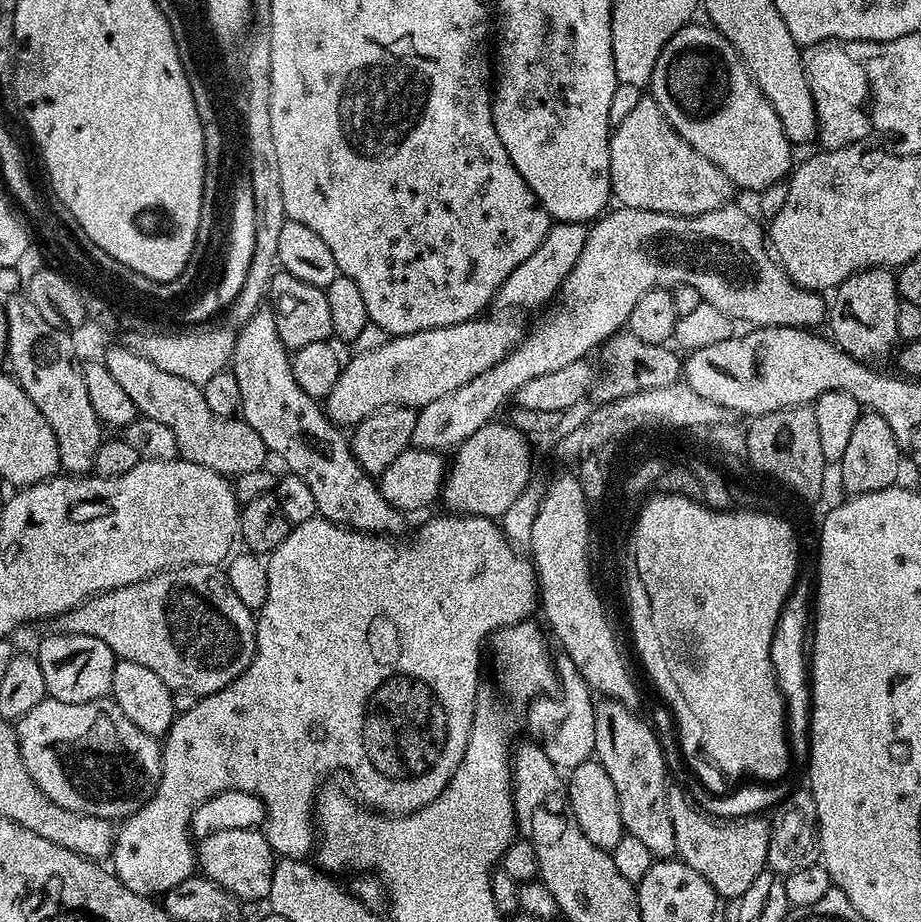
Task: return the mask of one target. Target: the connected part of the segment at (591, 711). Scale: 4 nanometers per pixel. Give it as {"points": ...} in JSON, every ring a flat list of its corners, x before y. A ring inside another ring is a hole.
{"points":[[563,652,554,660,560,696,541,694,531,701,528,711,529,736,561,771,568,772,589,760,595,753,596,702,594,694,578,668]]}

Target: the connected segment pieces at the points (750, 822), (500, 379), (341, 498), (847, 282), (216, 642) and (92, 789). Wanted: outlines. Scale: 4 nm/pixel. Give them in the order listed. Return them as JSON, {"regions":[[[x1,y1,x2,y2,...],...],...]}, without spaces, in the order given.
{"regions":[[[676,786,668,789,668,809,674,822,676,856,683,860,686,866,698,870,698,874,702,874,702,878,710,882,717,897,740,897,743,892,750,890,754,878,766,871,770,827,767,819,759,815,729,818,709,814,703,807,695,808,688,801,687,794]],[[725,202,718,210,710,210,697,216,675,216,669,212,651,212,623,206,605,211,588,228,582,254,578,254,574,270,570,270,570,274,564,279,558,299,543,313,544,321,533,332,531,329,524,339,506,354,506,358,502,358,502,362,478,374,474,382,466,382,466,386,458,386,458,390,442,394,442,398,434,398,434,402,419,409,414,422,412,444,417,448,439,453,443,453,444,448,455,450,461,447,464,440,470,438,470,434,480,432,482,426,495,417,492,415,504,402,507,399,509,401,522,386,526,386,526,382,539,378,541,374,554,374,570,366,570,362,585,359,589,355,587,352,592,352,595,348,597,351,604,341,627,325,634,306,638,306,638,298,642,298,642,294,652,288,671,290,679,284,694,286,703,303,718,306,718,310,722,310,722,314,729,316,733,322,745,320,748,326,808,328,816,326,812,324,818,323,819,320,821,323,826,316,826,300,820,297,823,295,819,291,800,287,785,274,784,268,774,259,766,243,765,229,762,224,760,228,759,224,761,221,753,216,746,209,739,208,736,202]],[[271,311,256,312,246,323,239,325,236,341,232,351,230,370,234,378,238,378,238,390,242,390,239,415,255,432,258,438,267,446,273,457,277,456,285,464,291,475,302,478,306,486,314,494,316,511,325,520,334,522,345,528,352,528,355,532,371,532,373,534,396,534,404,528,405,513,391,508,382,498,380,485,373,477,367,475,364,468,354,458,352,445,347,435,343,436,341,429,328,419,327,411,318,405,317,397,306,394,298,386,292,369,290,349,278,338,278,326,274,326]],[[867,268,855,272,846,278,834,290,836,296,830,300,830,311,826,316,826,324,832,327,831,339,835,340,844,352,849,352,855,360,876,362,892,347,898,344,898,280,887,268]],[[185,564,182,568,169,568,166,572,159,572,153,576,148,576,142,582,134,582,130,586,115,588,109,592,100,592,97,596,82,601,76,608,59,617,59,631,70,634,86,634,90,638,98,638,98,642,106,642,110,650,117,658,138,662,138,666,146,666,146,670,151,670,153,674,158,674,162,682,173,690,194,690,194,694,199,698,209,696,234,682,234,678,241,676,250,666,250,662,256,653,256,616,253,609,242,606,238,594,230,586,227,575,217,565,214,564]],[[46,698,14,727,30,778,66,810,116,822,134,815,156,793,161,741,138,730,111,698,81,704]]]}

